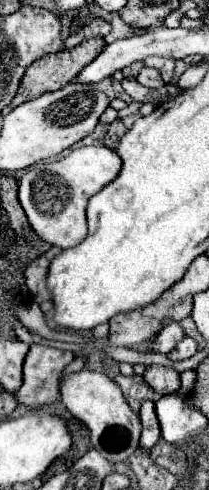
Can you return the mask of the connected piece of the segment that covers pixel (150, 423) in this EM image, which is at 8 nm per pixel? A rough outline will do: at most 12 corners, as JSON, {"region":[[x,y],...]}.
{"region":[[152,401],[140,407],[140,449],[150,451],[160,439]]}

